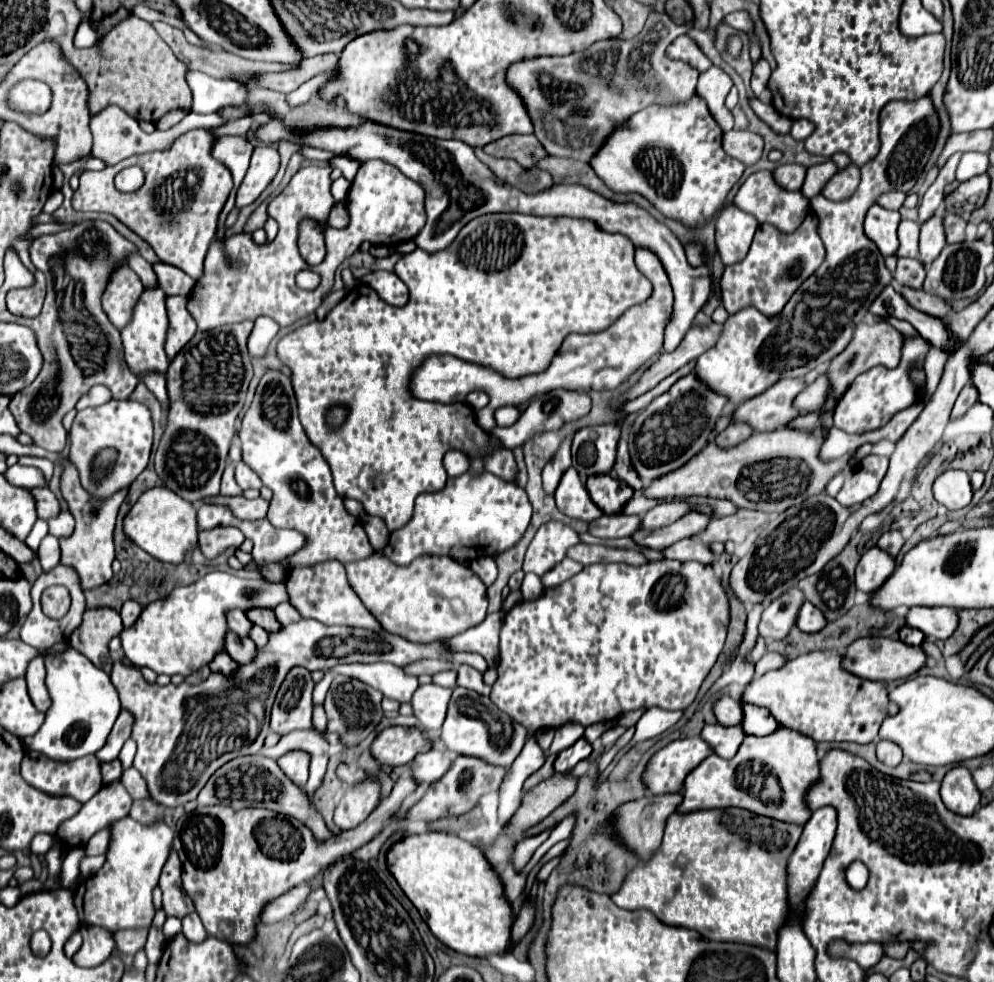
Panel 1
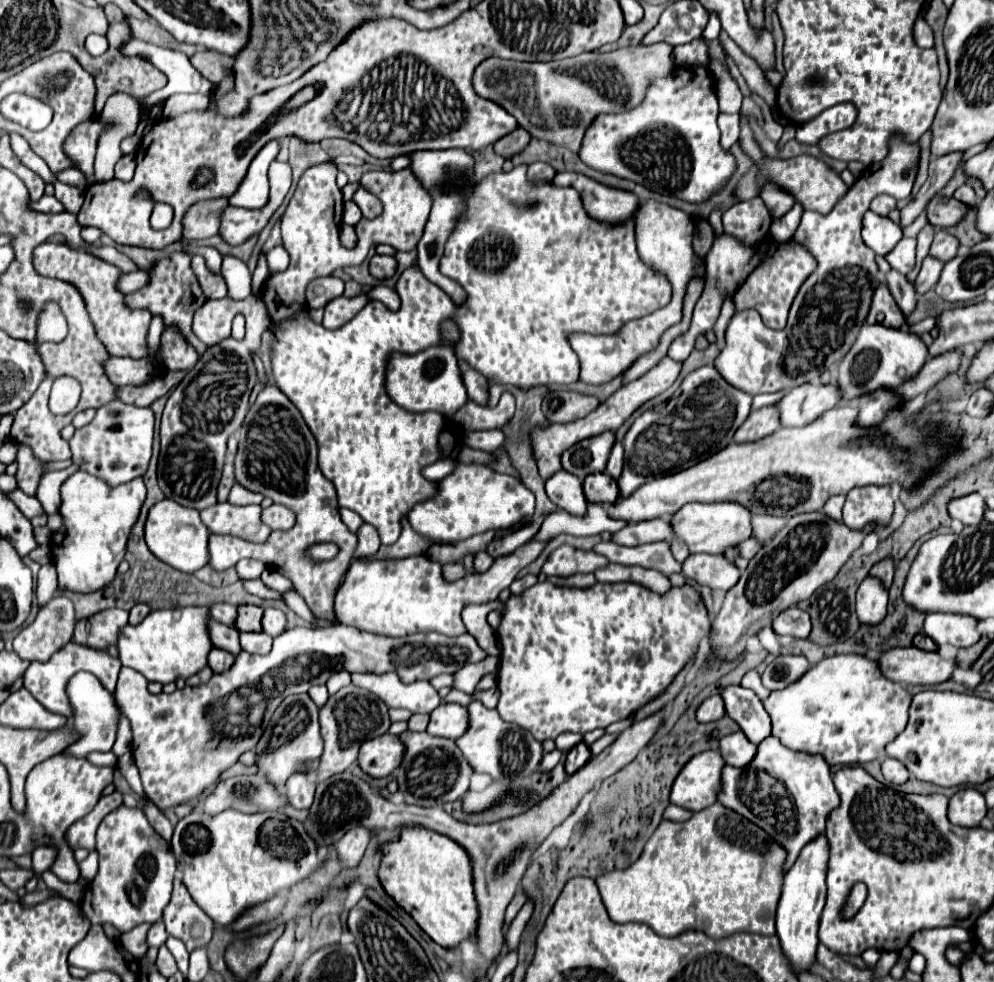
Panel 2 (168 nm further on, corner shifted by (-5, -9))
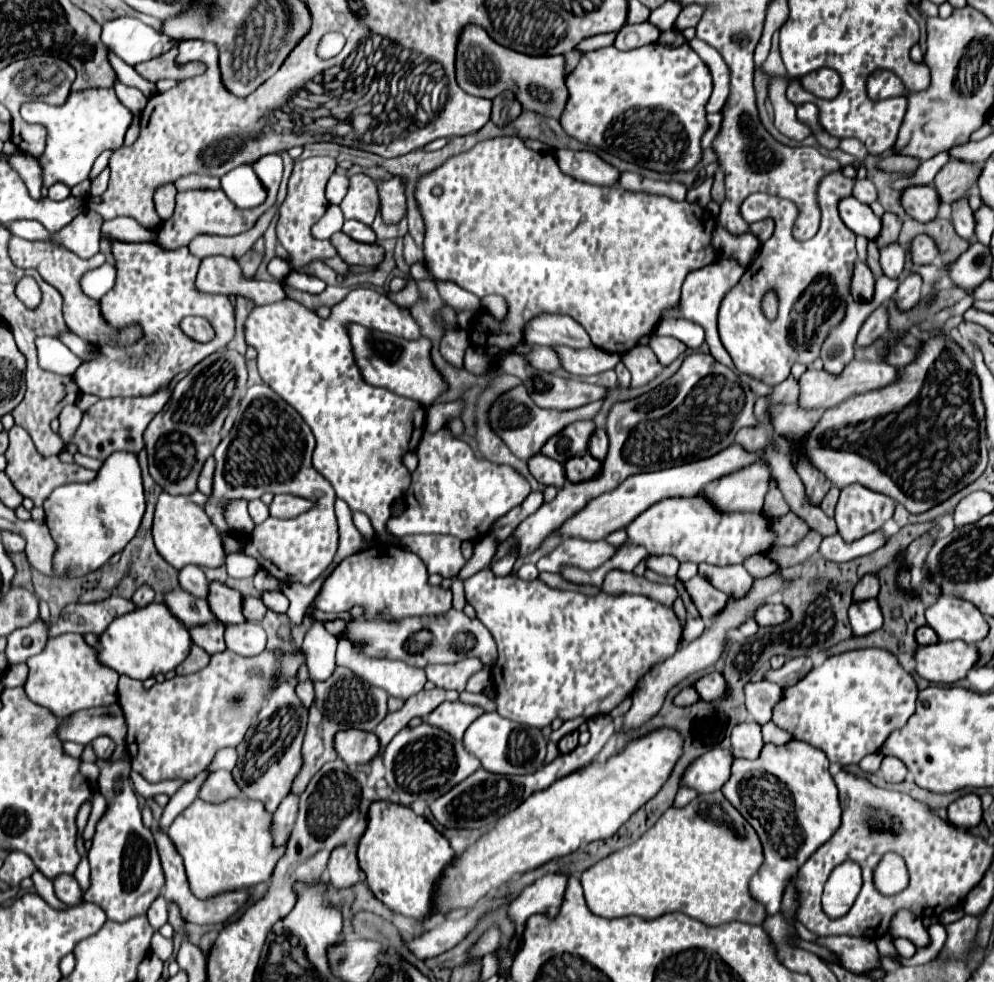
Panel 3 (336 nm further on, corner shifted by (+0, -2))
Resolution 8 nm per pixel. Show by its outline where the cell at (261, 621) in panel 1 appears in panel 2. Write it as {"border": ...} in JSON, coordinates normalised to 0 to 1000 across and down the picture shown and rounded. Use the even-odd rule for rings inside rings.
{"border":[[[252,615],[239,617],[239,627],[237,627],[235,640],[239,644],[262,644],[264,642],[264,637],[262,637],[264,623],[266,621],[262,617],[252,617]]]}

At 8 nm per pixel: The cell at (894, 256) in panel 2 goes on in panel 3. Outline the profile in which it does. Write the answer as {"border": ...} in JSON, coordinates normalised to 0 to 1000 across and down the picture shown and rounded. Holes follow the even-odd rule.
{"border":[[[894,247],[892,252],[886,252],[884,258],[886,258],[888,278],[892,282],[906,282],[910,268],[910,254],[904,247]]]}

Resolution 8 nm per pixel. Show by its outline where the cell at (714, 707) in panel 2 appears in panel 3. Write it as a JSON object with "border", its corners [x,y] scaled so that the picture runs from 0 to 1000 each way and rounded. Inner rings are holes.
{"border":[[[691,700],[691,702],[687,702],[681,710],[679,710],[679,718],[683,718],[683,720],[695,720],[695,716],[701,716],[705,710],[703,710],[703,706],[699,704],[699,700]]]}

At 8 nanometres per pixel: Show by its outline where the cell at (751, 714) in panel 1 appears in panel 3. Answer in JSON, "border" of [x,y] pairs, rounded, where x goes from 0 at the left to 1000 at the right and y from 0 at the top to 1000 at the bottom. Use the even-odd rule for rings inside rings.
{"border":[[[713,685],[699,696],[699,702],[703,704],[705,712],[719,714],[719,712],[727,712],[727,704],[731,704],[731,693],[727,691],[725,685]]]}

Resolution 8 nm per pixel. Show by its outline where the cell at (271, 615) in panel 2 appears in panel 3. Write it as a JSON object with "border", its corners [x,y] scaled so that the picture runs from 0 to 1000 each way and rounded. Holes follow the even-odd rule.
{"border":[[[244,608],[244,626],[248,628],[248,632],[263,632],[267,624],[269,624],[269,618],[263,610]]]}

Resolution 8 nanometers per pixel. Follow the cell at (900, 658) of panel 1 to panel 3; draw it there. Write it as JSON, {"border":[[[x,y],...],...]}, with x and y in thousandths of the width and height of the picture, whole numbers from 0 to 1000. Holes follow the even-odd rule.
{"border":[[[969,653],[941,655],[921,663],[921,683],[937,696],[961,696],[973,687],[983,673],[981,657]]]}

